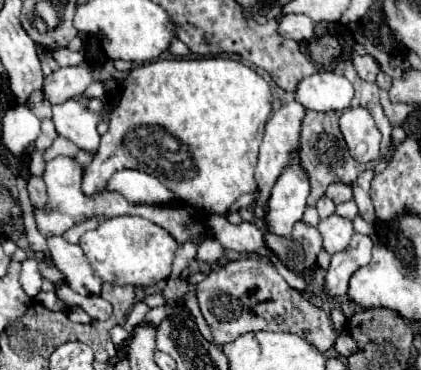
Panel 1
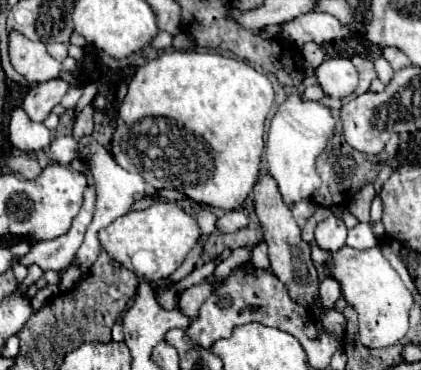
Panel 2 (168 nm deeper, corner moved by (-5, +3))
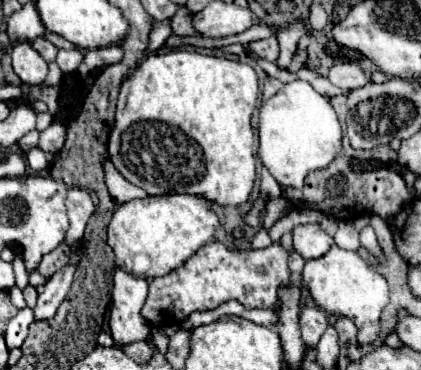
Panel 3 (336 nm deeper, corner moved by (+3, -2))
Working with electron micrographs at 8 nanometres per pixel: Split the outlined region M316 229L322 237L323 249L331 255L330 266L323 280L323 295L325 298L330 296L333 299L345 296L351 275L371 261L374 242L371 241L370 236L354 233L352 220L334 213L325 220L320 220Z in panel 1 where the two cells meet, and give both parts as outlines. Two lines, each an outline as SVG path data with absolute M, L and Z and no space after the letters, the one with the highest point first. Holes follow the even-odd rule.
M334 213L325 220L320 220L316 229L322 237L323 249L330 255L347 248L354 233L352 220Z
M353 233L347 248L331 255L330 266L323 280L323 295L333 299L345 296L349 279L355 270L367 266L372 258L374 242L370 236Z

